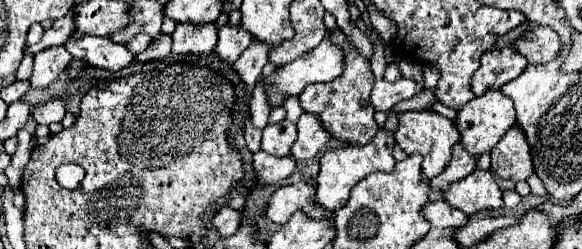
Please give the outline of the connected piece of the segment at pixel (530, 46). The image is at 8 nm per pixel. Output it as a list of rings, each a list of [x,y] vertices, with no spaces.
[[[533,27],[527,35],[513,41],[515,51],[521,51],[529,63],[547,63],[557,57],[561,41],[551,27]]]

